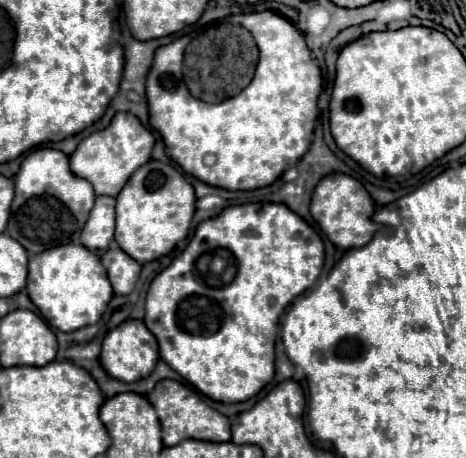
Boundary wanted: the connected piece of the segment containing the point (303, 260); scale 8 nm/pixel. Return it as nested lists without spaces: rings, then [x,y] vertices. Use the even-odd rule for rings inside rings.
[[[272,202],[228,206],[220,216],[200,222],[186,250],[152,280],[146,296],[144,324],[156,336],[158,346],[162,342],[160,358],[198,392],[224,404],[244,402],[274,378],[274,330],[278,328],[278,320],[296,296],[316,284],[322,264],[324,244],[320,236],[288,206]],[[216,248],[232,252],[236,276],[226,286],[210,288],[198,278],[196,260]]]

